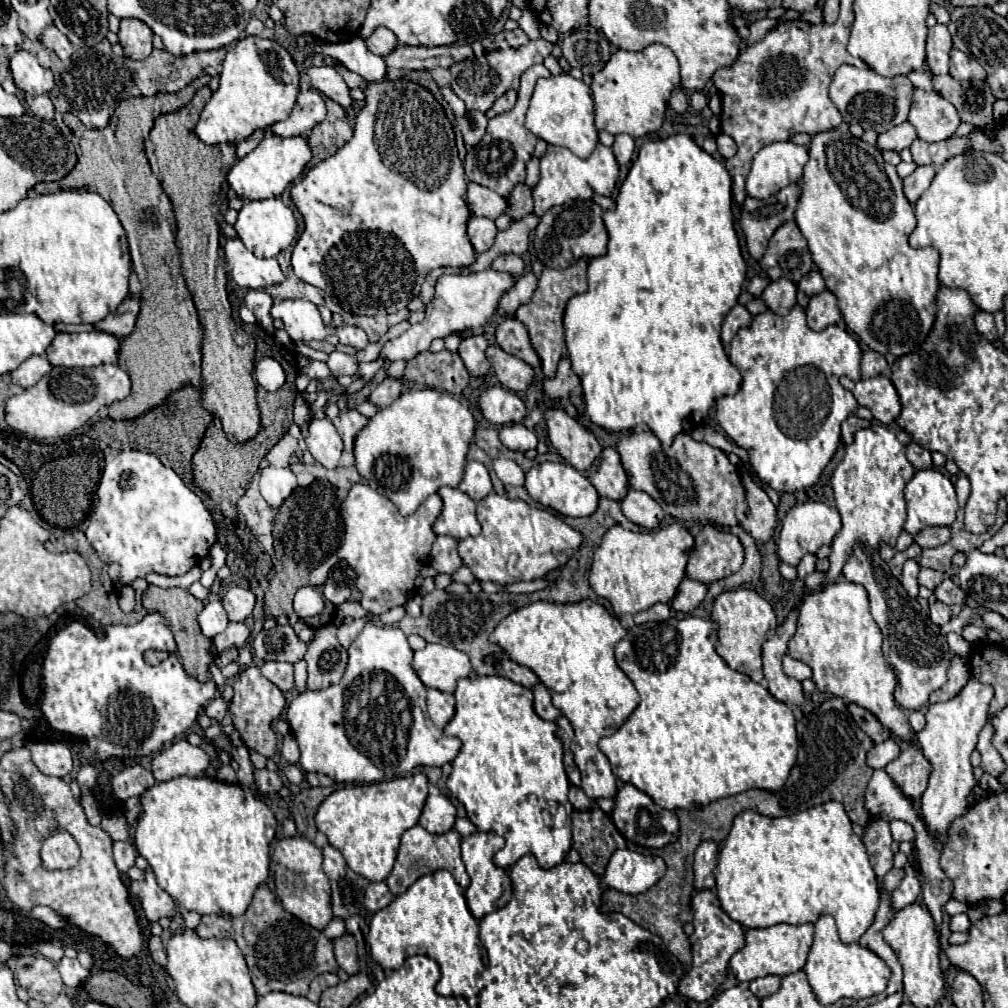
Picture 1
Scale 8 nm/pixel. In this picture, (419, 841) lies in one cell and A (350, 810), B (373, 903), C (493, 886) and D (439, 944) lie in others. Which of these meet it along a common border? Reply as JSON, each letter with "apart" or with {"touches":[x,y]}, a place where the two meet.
{"A":{"touches":[397,851]},"B":{"touches":[389,889]},"C":{"touches":[464,864]},"D":{"touches":[431,873]}}

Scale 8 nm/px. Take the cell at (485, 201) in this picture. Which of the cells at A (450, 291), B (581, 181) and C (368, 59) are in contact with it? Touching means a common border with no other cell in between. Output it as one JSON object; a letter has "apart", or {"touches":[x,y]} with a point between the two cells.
{"A":"apart","B":"apart","C":"apart"}

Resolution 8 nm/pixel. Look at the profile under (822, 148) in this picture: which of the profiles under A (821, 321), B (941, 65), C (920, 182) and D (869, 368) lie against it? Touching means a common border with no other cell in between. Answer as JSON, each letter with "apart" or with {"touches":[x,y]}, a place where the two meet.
{"A":{"touches":[837,304]},"B":"apart","C":{"touches":[904,195]},"D":{"touches":[876,351]}}

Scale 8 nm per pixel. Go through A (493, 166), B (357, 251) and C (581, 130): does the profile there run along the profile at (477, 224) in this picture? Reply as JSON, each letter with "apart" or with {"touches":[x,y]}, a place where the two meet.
{"A":"apart","B":{"touches":[468,237]},"C":"apart"}

